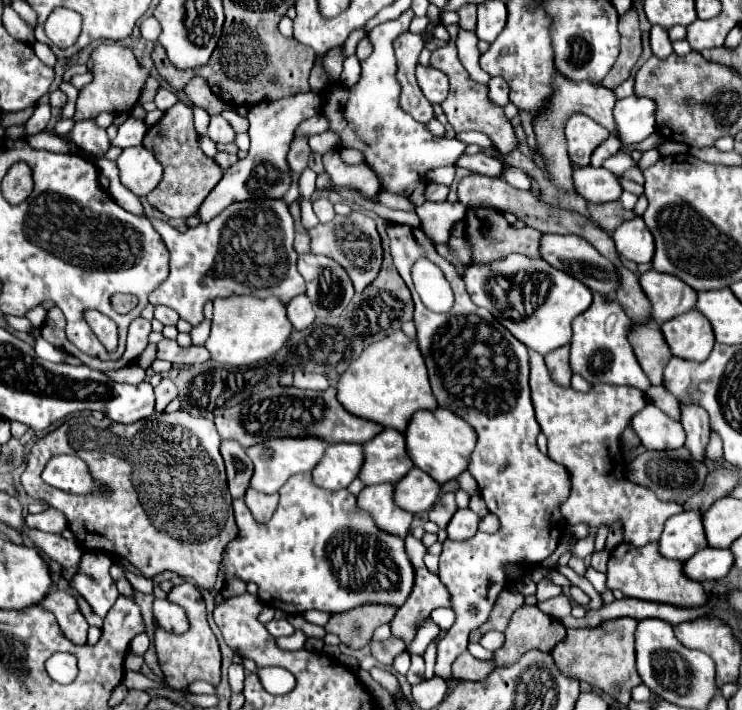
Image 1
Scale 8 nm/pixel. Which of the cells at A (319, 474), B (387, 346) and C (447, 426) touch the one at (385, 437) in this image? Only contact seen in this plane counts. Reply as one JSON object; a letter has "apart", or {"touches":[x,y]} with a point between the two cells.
{"A":{"touches":[362,461]},"B":{"touches":[393,428]},"C":{"touches":[406,451]}}

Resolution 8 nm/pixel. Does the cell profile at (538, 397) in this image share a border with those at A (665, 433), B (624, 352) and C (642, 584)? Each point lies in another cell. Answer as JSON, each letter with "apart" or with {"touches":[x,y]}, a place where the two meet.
{"A":{"touches":[637,411]},"B":{"touches":[620,385]},"C":{"touches":[639,546]}}

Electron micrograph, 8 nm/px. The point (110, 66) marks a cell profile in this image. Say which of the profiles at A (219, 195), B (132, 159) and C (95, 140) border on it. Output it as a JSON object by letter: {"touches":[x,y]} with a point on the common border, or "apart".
{"A":"apart","B":"apart","C":{"touches":[85,119]}}

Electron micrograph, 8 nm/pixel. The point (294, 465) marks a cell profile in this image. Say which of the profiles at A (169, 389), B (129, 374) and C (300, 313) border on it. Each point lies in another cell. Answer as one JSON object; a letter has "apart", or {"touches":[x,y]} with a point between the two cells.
{"A":"apart","B":"apart","C":"apart"}

